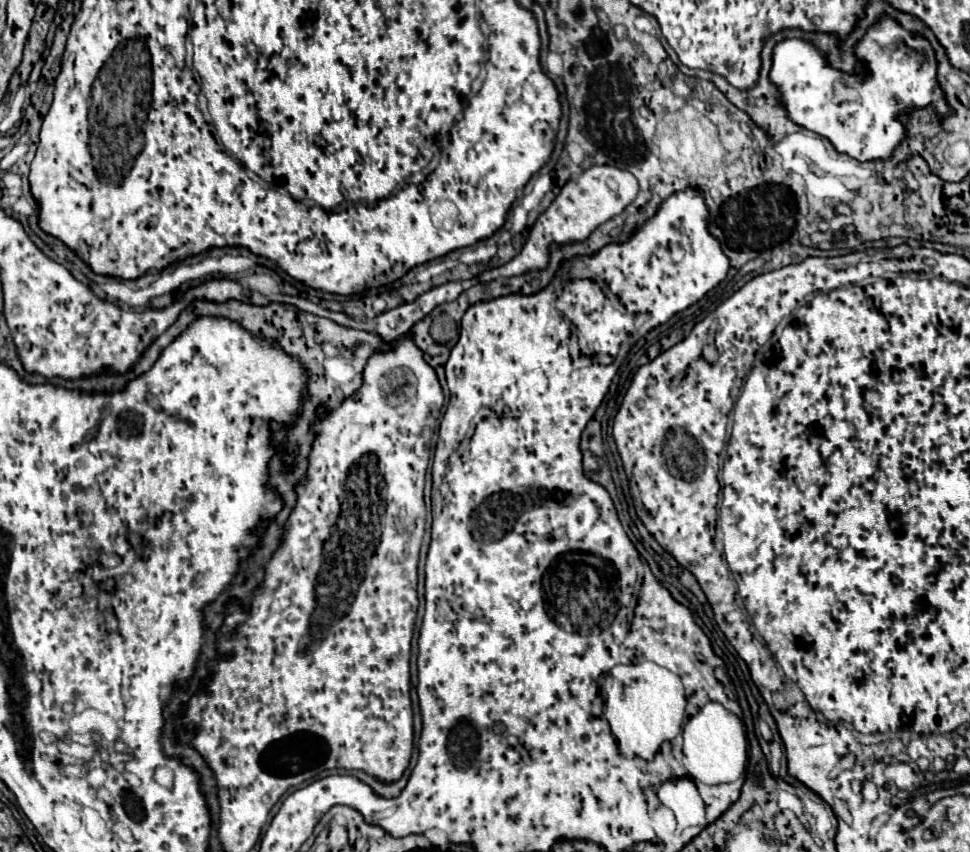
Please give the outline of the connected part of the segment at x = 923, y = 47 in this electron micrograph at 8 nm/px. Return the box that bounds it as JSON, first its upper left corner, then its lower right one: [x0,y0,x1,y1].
[769,14,951,162]

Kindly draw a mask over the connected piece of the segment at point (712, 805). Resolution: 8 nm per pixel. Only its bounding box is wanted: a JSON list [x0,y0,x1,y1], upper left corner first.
[697,780,743,824]

